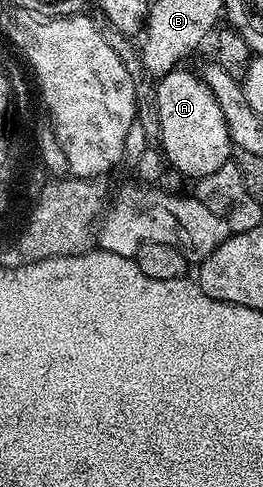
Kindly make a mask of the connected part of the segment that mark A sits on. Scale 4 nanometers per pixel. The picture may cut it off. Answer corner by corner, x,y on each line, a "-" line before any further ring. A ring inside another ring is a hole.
182,71
169,72
157,81
158,132
162,135
160,148
168,164
178,168
183,177
201,178
219,170
231,159
232,145
220,102
216,102
205,79

